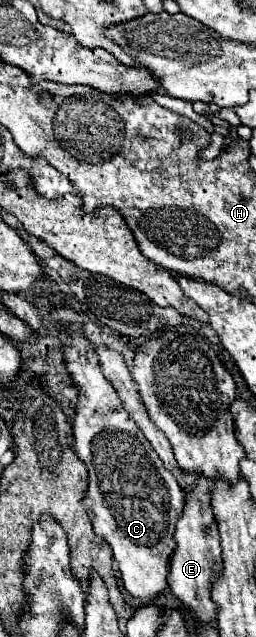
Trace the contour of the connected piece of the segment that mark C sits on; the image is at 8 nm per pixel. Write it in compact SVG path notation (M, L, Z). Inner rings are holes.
M61 307L51 311L51 321L61 323L61 329L69 329L71 337L63 341L63 353L67 371L71 373L73 383L79 387L79 403L77 413L73 421L73 449L77 457L85 463L89 473L89 489L85 495L85 503L91 503L91 521L95 527L95 533L105 539L113 549L113 559L119 565L123 585L127 593L143 603L153 603L167 587L167 575L169 575L169 561L175 549L175 523L179 515L183 513L183 491L177 485L175 477L163 467L163 461L157 457L151 443L145 439L143 431L137 427L133 417L123 409L121 399L117 397L111 383L103 377L99 369L99 359L91 349L89 339L85 339L81 325L83 319L79 313L75 313L71 307Z

